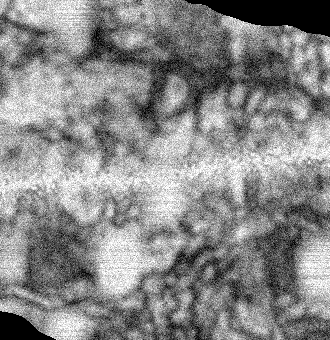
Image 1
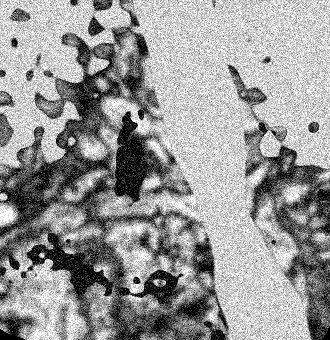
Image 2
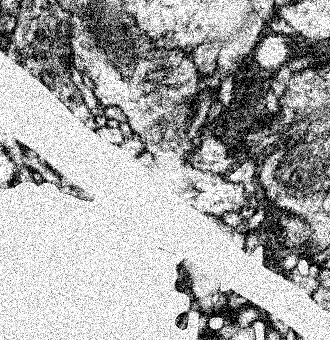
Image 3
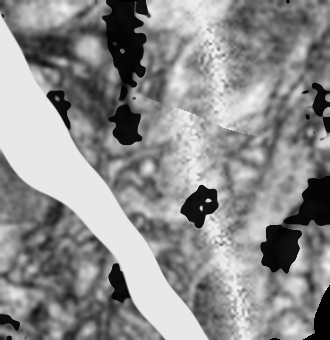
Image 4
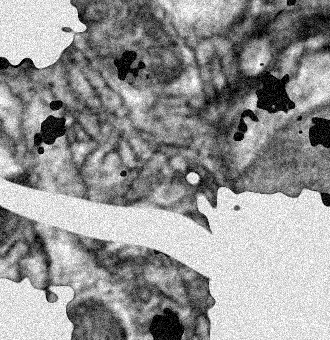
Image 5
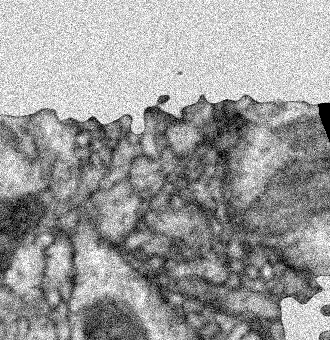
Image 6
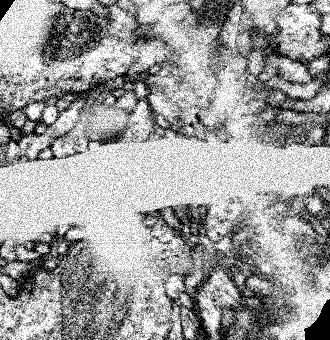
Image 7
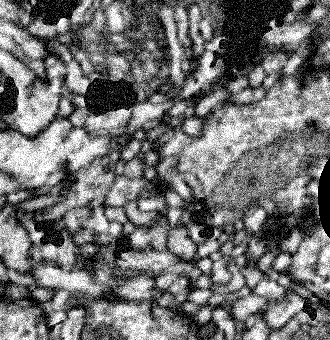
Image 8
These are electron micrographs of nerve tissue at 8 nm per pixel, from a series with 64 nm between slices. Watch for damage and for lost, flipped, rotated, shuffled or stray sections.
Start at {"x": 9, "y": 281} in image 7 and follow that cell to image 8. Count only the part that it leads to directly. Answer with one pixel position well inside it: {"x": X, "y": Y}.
{"x": 289, "y": 243}

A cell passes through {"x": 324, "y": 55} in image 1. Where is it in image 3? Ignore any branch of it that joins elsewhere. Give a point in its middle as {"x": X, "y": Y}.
{"x": 324, "y": 300}

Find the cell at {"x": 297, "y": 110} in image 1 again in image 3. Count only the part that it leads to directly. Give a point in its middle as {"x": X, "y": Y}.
{"x": 243, "y": 318}

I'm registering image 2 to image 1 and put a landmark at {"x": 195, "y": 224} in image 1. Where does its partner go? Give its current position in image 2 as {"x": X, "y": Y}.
{"x": 254, "y": 157}

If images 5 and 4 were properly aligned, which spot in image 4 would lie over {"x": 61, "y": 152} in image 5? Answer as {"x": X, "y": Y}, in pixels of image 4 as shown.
{"x": 282, "y": 152}

